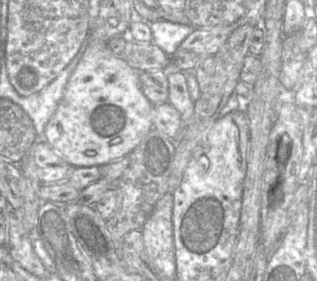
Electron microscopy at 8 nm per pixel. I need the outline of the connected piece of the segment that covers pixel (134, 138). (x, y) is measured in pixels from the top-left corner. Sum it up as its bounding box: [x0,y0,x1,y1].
[43,38,154,167]

